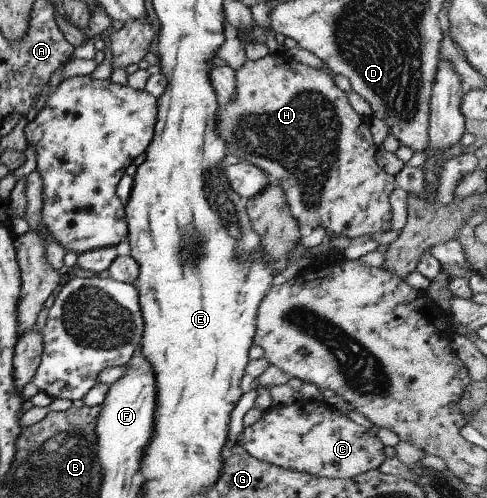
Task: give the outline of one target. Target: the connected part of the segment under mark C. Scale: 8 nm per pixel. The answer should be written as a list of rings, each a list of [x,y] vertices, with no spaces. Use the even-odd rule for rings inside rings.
[[[299,400],[293,404],[271,406],[265,410],[264,415],[242,430],[243,438],[238,443],[243,450],[257,460],[269,464],[291,469],[301,473],[307,473],[313,477],[325,477],[328,479],[355,478],[359,474],[365,474],[369,470],[379,468],[379,465],[386,456],[383,444],[379,441],[374,432],[361,425],[357,425],[347,416],[328,408],[324,402]]]

